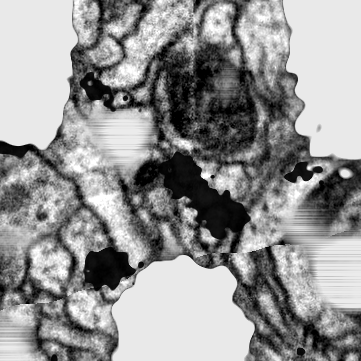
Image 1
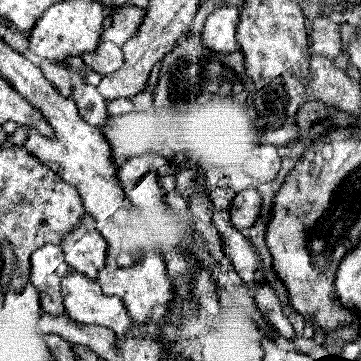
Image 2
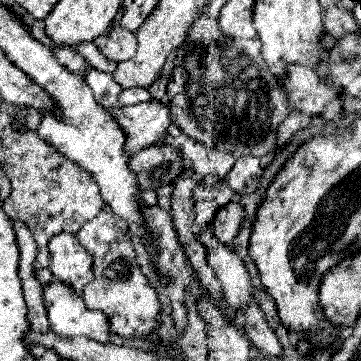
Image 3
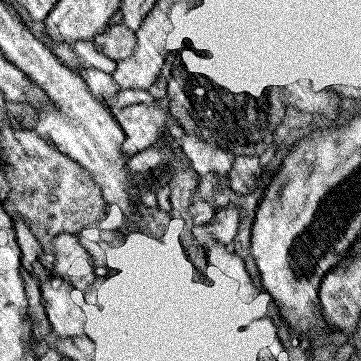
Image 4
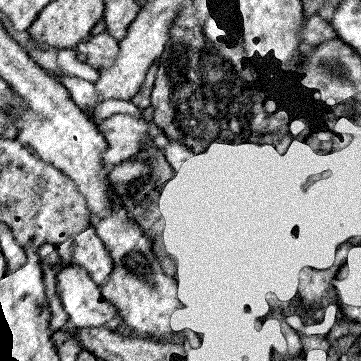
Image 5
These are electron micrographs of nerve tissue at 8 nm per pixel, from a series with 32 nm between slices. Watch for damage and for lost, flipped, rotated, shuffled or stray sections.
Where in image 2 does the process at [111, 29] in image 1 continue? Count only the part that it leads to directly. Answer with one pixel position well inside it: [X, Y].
[126, 21]

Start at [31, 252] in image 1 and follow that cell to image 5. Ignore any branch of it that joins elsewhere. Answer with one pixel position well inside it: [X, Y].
[89, 251]

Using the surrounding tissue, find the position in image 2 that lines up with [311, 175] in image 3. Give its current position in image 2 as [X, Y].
[327, 163]

